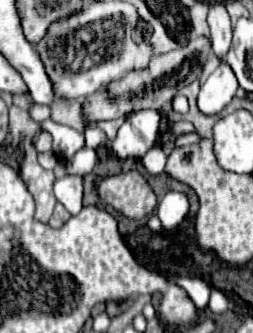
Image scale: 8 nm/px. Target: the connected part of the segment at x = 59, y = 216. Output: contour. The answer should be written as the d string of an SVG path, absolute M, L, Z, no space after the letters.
M57 205L57 207L55 207L55 213L53 213L51 221L49 221L49 225L51 225L51 227L61 227L69 217L71 217L69 211L67 211L63 205Z

